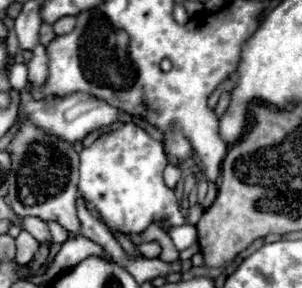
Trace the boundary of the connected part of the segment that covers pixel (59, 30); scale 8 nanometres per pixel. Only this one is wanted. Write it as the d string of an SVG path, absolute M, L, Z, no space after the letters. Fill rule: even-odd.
M62 17L54 23L56 35L68 35L76 27L76 17Z

